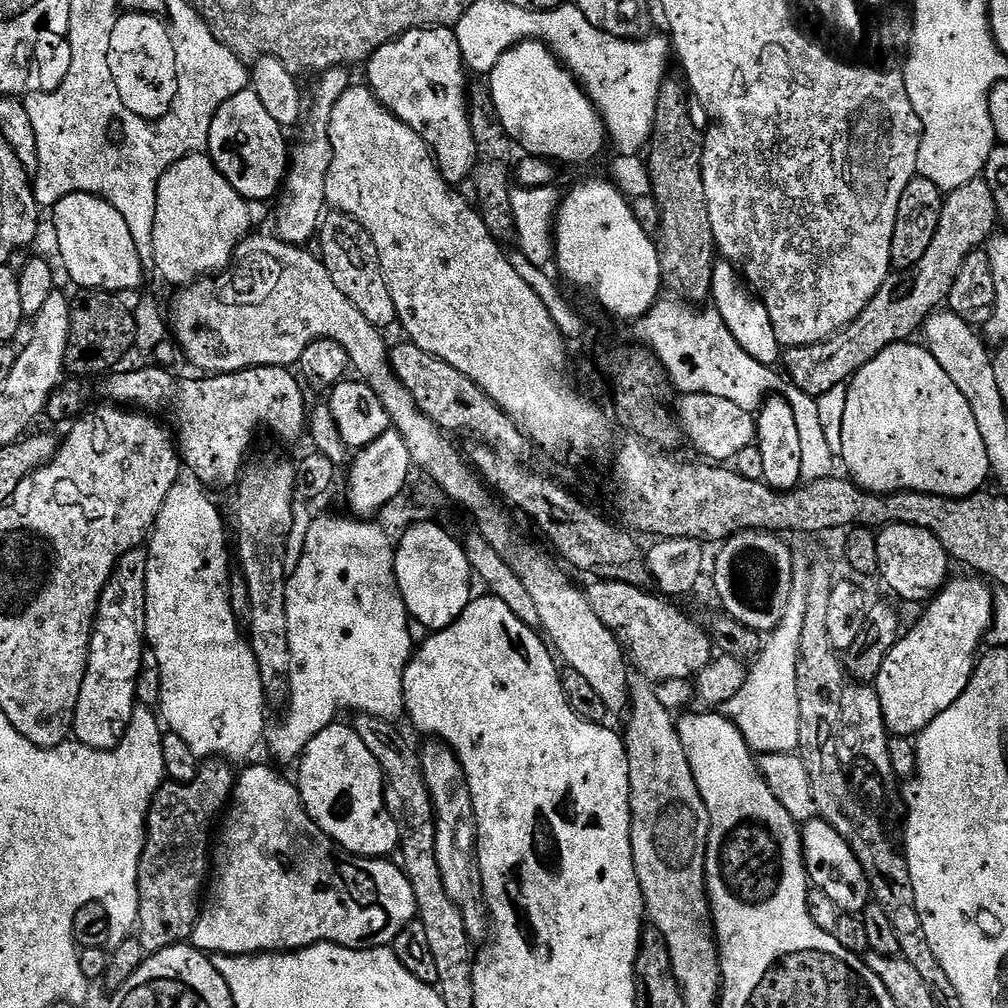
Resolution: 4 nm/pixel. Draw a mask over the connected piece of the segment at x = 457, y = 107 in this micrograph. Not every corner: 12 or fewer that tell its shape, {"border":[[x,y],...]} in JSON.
{"border":[[416,28],[366,61],[367,87],[472,175],[466,69],[452,28]]}

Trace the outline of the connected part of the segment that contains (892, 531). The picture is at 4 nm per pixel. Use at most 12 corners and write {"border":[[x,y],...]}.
{"border":[[918,526],[879,529],[879,579],[927,602],[948,583],[948,551]]}

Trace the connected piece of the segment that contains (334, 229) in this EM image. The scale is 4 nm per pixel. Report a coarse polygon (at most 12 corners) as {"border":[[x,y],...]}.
{"border":[[333,211],[318,255],[334,286],[381,330],[397,318],[367,230]]}

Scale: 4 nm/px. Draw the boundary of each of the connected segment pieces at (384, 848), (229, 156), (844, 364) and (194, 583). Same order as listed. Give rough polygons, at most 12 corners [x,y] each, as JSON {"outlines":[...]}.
{"outlines":[[[347,723],[298,761],[304,809],[354,856],[388,858],[401,825]],[[258,94],[226,98],[206,154],[239,196],[268,200],[290,144]],[[984,179],[947,193],[923,258],[829,340],[784,348],[819,398],[911,341],[997,231]],[[176,483],[146,544],[158,712],[237,762],[266,693],[230,610],[211,495]]]}

